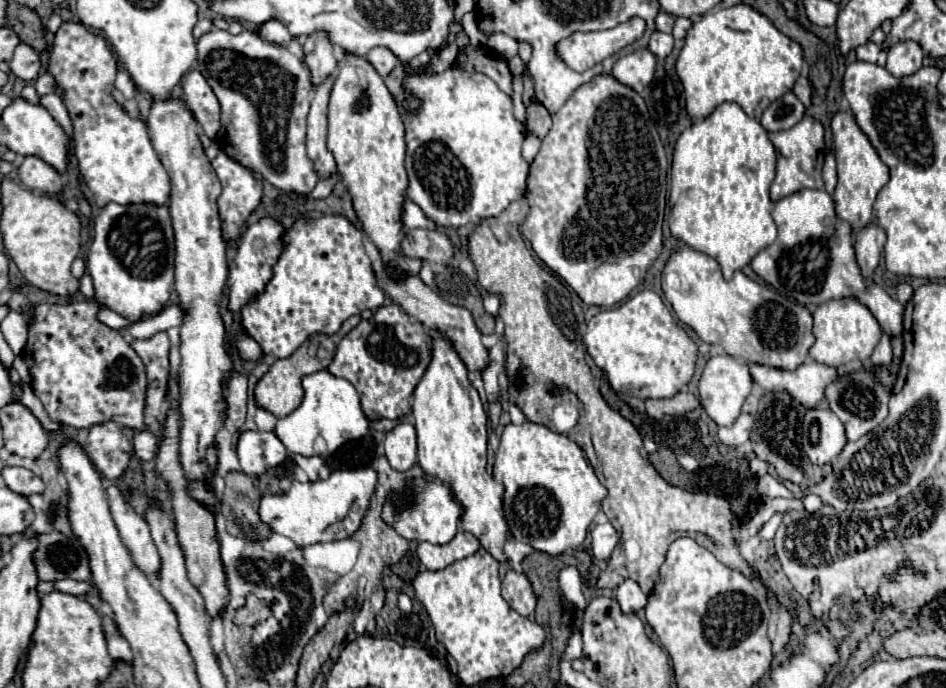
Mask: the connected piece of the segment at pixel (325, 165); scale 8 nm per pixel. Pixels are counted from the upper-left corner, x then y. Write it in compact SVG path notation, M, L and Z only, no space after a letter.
M330 76L318 88L314 88L312 106L310 106L310 114L308 114L306 146L308 146L308 158L312 160L318 178L330 178L338 172L332 152L326 148L326 128L328 128L326 116L328 116L328 98L330 98L332 82L334 82L334 76Z

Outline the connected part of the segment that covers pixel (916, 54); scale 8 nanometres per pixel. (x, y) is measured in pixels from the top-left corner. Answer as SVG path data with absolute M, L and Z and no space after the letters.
M904 40L892 44L896 48L888 48L888 62L886 70L894 76L906 76L910 72L916 72L922 66L924 50L914 40Z

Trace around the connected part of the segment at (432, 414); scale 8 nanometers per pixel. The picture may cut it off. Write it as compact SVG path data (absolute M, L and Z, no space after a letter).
M434 336L432 342L432 362L420 380L420 384L414 390L414 402L412 402L412 416L414 426L418 432L418 464L424 470L426 476L432 476L444 484L450 486L454 500L462 506L462 518L460 528L474 534L482 548L490 552L498 562L508 562L508 554L504 552L504 544L512 540L512 534L508 530L504 508L502 508L502 494L504 486L498 484L492 474L486 472L486 412L482 408L480 396L474 390L474 386L468 380L468 370L458 356L454 356L454 348L442 340L442 336Z

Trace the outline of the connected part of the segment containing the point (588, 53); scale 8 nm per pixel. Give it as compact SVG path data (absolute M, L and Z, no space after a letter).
M632 18L616 28L610 30L602 30L602 32L574 32L574 36L568 36L564 40L560 40L560 58L576 72L584 72L586 68L592 68L594 64L602 62L606 56L612 56L616 52L620 52L624 46L632 44L638 36L642 36L642 28L644 28L644 20L642 18Z

